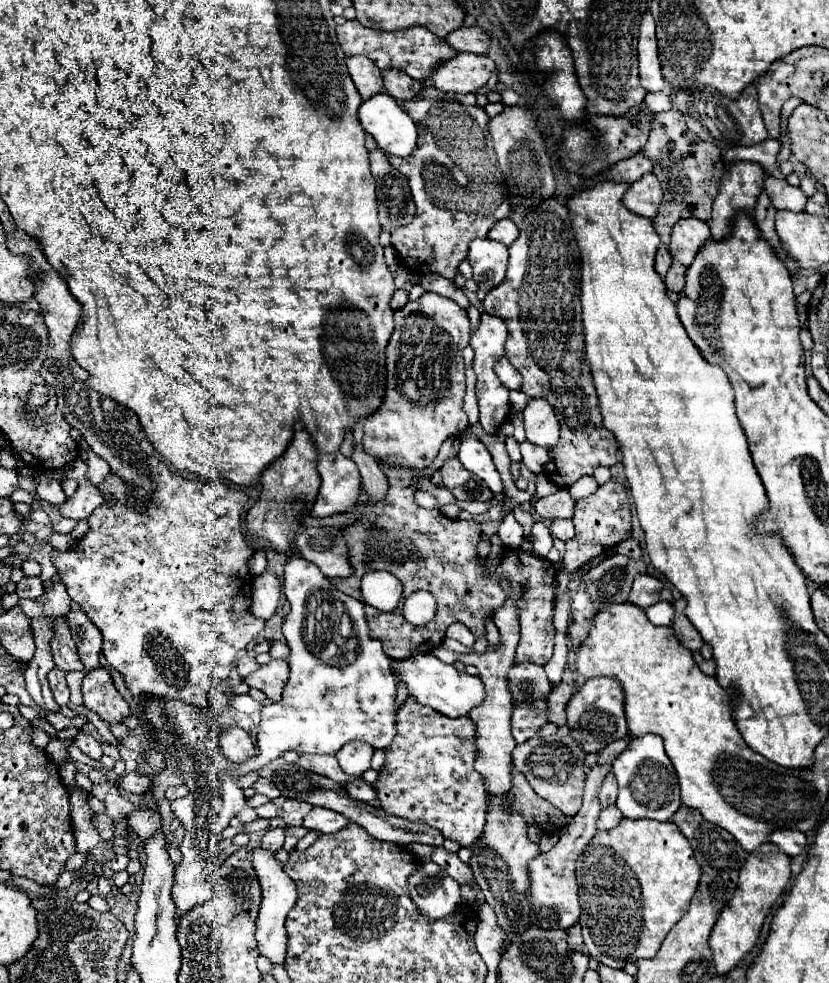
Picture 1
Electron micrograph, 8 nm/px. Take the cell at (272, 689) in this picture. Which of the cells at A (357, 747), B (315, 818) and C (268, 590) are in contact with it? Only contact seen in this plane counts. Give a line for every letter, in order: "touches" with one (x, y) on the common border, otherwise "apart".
A: apart
B: apart
C: apart

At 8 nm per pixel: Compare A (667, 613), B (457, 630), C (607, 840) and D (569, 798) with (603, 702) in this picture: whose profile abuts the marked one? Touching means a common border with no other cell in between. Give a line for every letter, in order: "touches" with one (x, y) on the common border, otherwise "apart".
A: apart
B: apart
C: apart
D: touches (579, 744)

